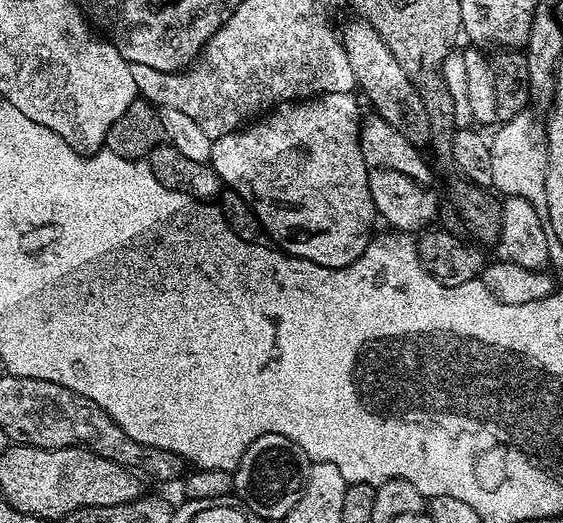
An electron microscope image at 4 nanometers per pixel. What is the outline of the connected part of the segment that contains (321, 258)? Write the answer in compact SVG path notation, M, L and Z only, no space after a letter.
M344 92L343 94L323 94L322 96L314 96L308 100L295 100L287 104L279 104L268 114L262 115L260 118L254 119L252 122L240 127L235 132L228 132L222 136L216 137L211 146L211 154L209 155L209 164L215 170L215 174L221 180L222 185L228 191L238 192L243 199L249 204L249 208L257 216L264 235L267 237L280 251L287 253L289 256L298 256L304 260L315 262L319 266L327 266L328 268L342 268L351 262L355 262L355 258L359 258L367 250L369 241L375 235L373 229L373 220L378 219L377 207L373 204L371 198L371 190L367 182L367 166L363 162L363 150L361 149L361 121L363 119L363 111L357 105L356 95L353 92Z

